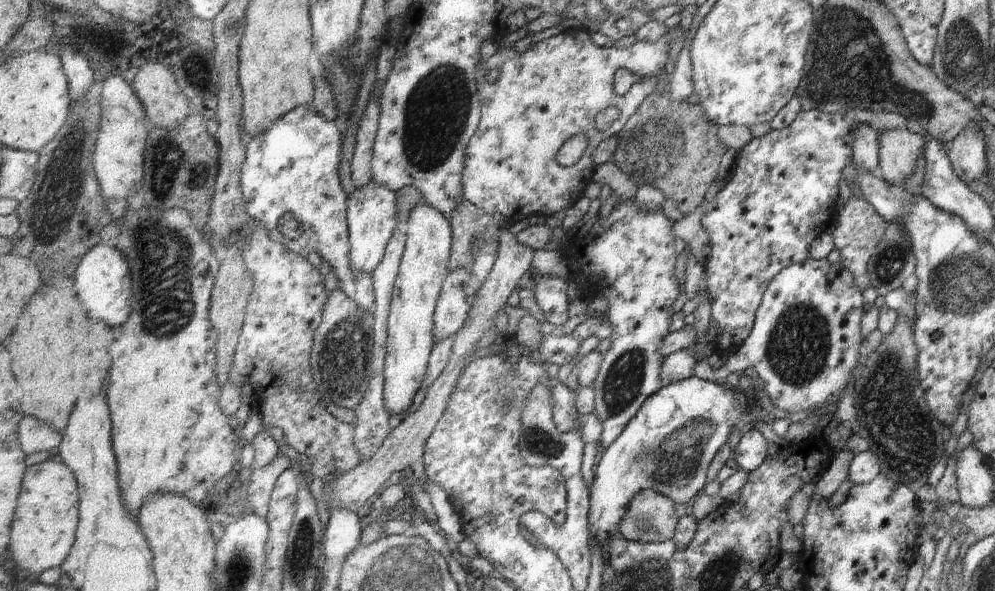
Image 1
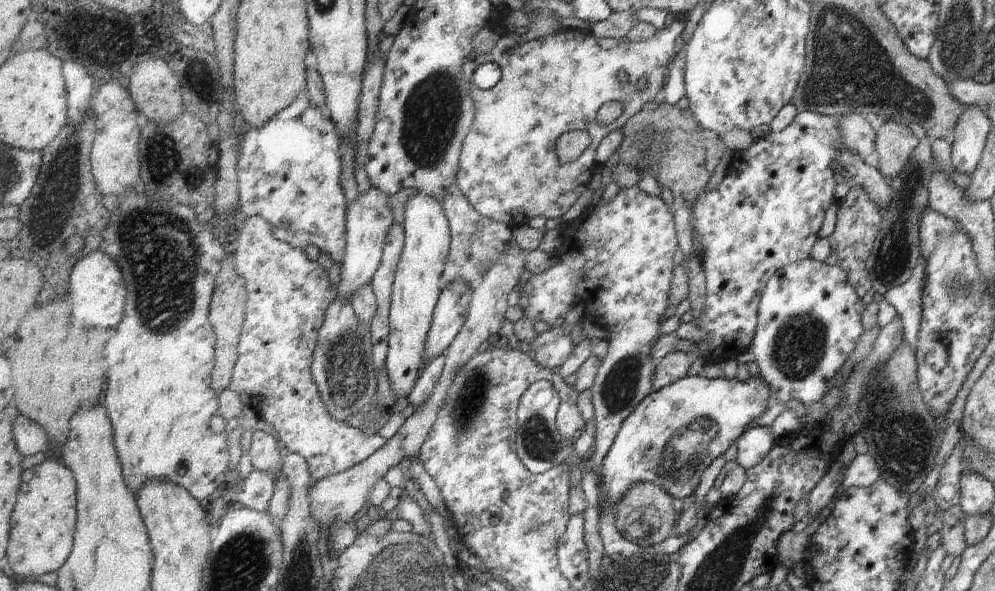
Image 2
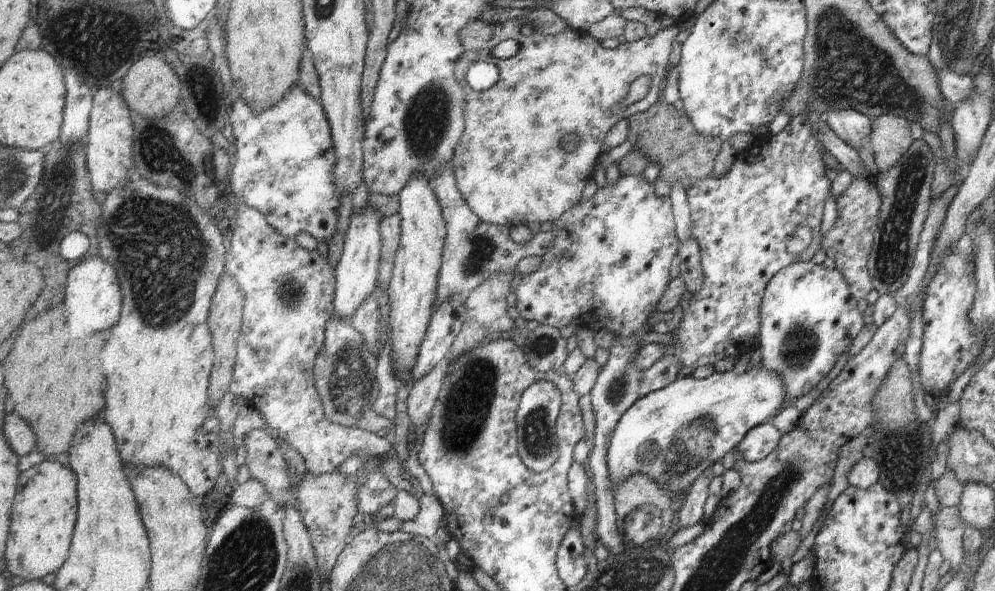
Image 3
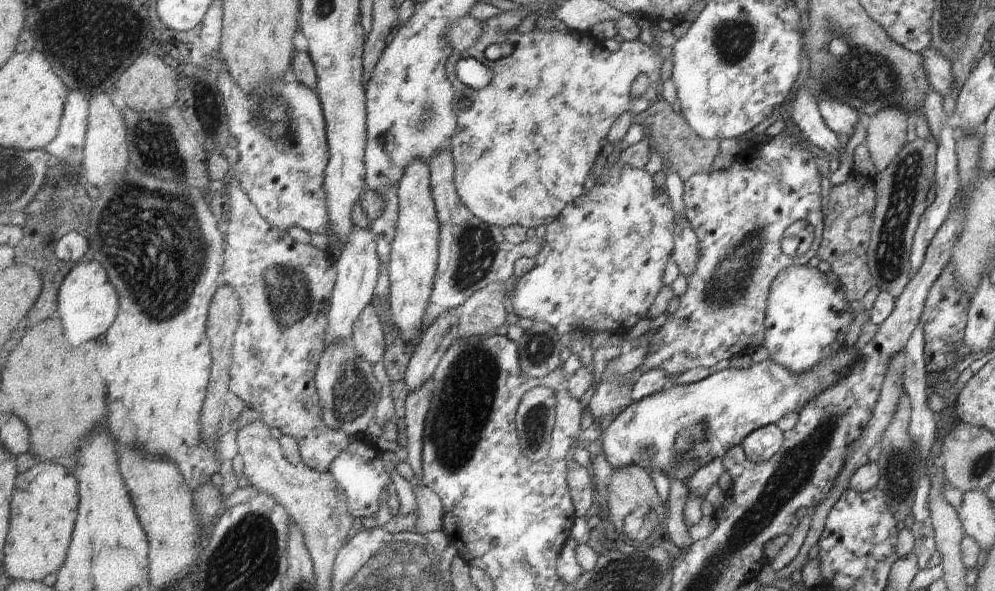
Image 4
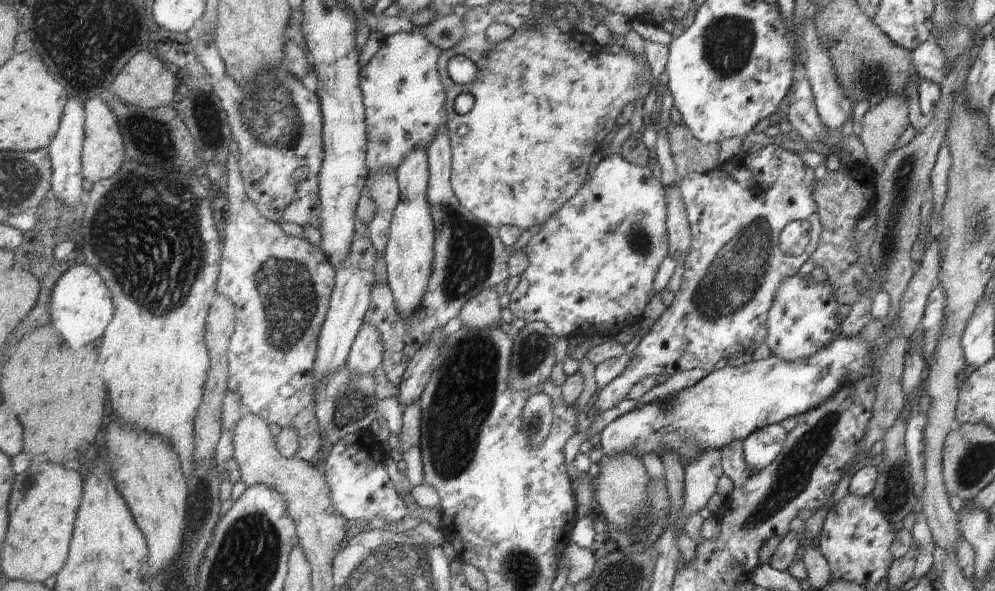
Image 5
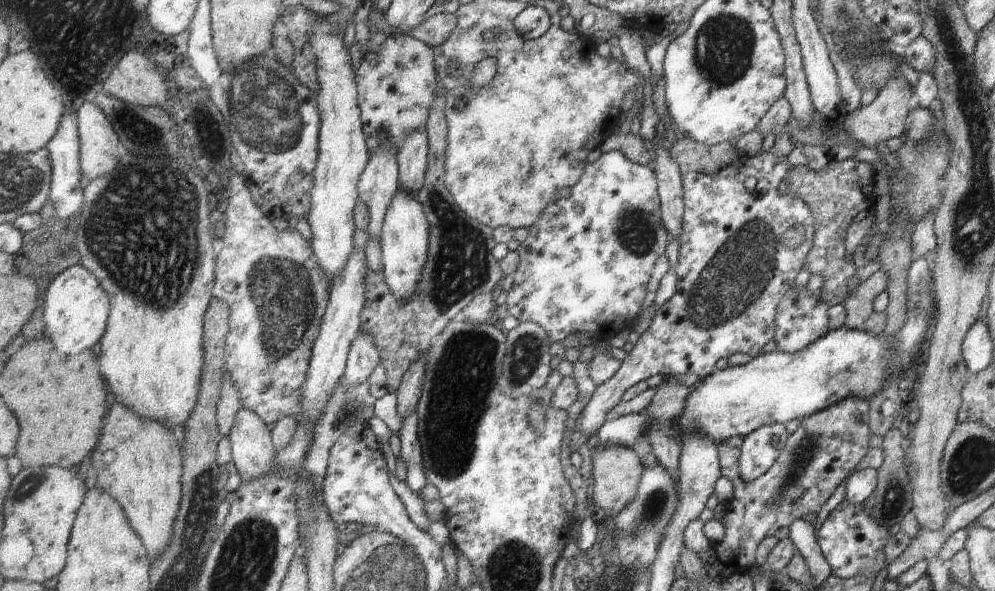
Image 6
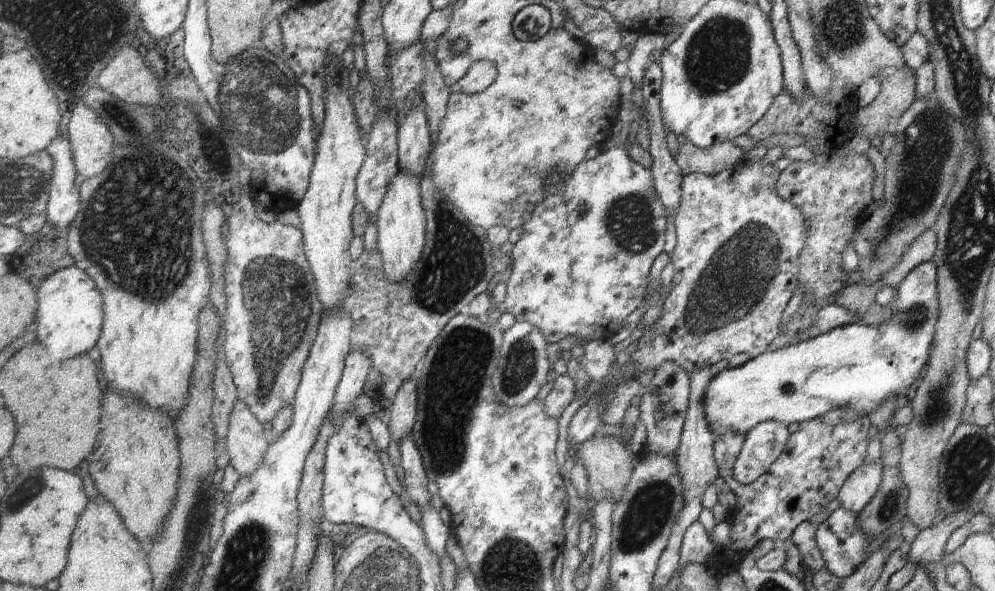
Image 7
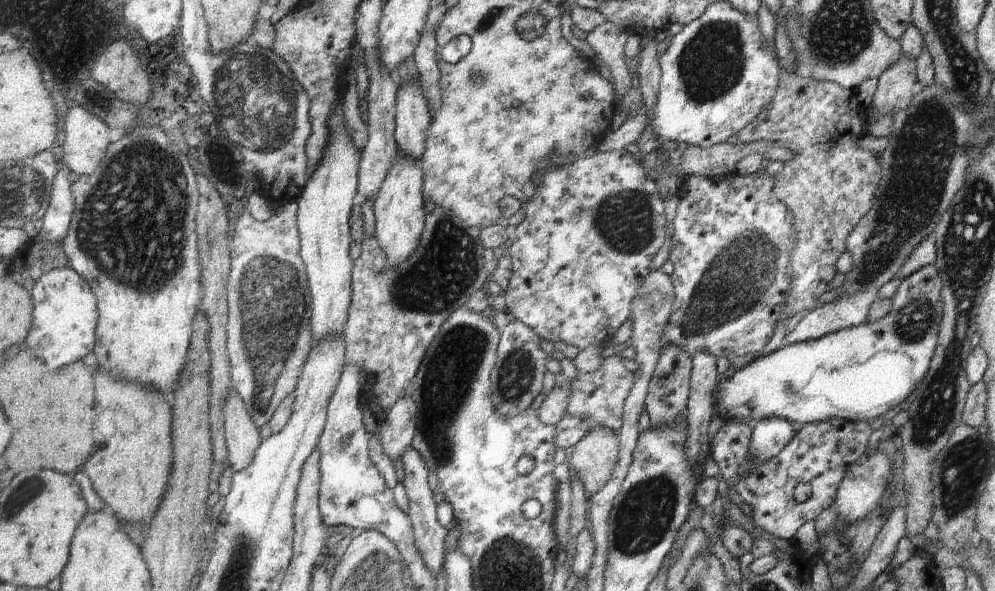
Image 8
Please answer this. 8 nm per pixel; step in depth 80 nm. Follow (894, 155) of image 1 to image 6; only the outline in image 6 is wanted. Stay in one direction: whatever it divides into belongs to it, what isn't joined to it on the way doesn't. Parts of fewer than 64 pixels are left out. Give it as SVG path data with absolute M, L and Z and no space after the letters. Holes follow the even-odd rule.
M900 74L891 76L869 106L858 107L854 112L844 116L841 128L849 135L853 134L852 138L862 143L863 147L873 149L877 142L887 141L903 134L903 122L907 112L910 112L913 100L911 86L905 78Z

